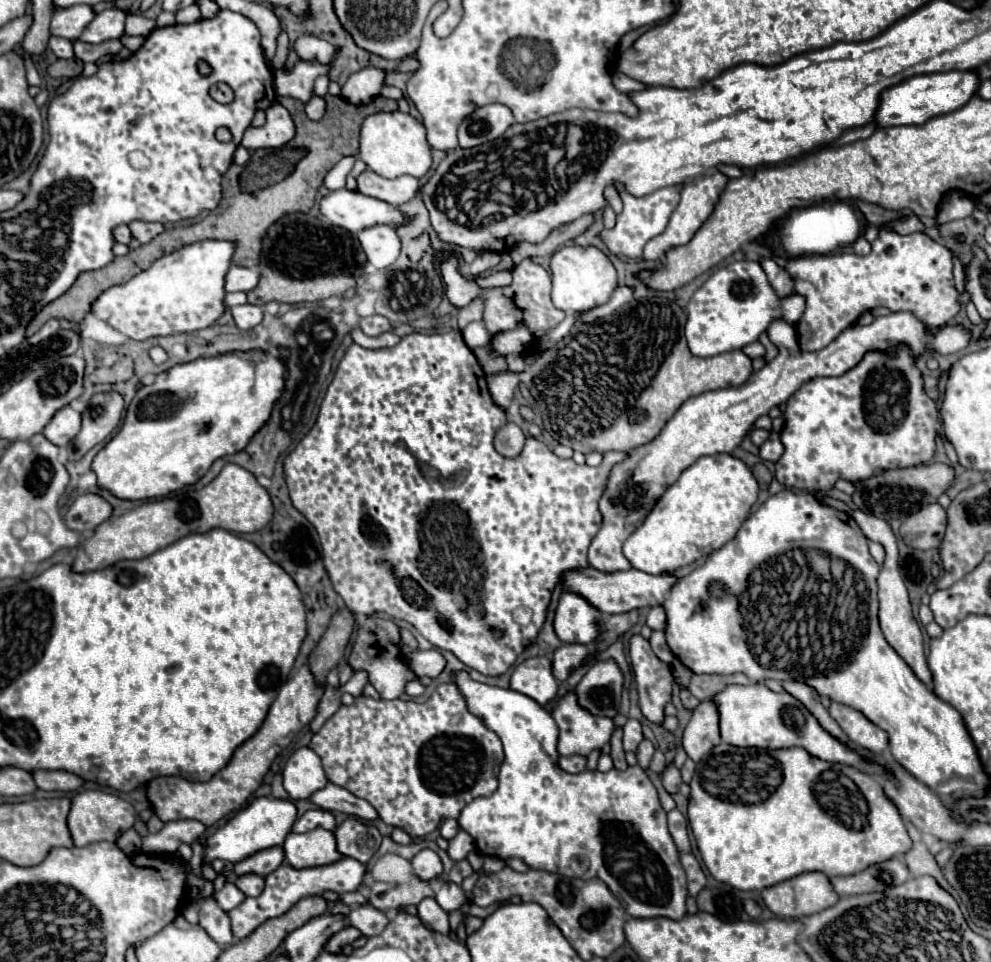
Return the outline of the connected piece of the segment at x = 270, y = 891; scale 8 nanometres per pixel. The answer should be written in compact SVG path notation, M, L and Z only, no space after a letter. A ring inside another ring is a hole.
M341 858L339 862L333 862L333 864L327 864L327 866L315 866L315 870L295 870L293 866L281 864L275 872L271 872L265 878L265 888L257 898L245 898L237 908L233 908L229 912L231 930L237 938L245 938L259 924L263 924L269 918L277 918L277 916L285 914L291 906L295 906L305 896L321 894L325 890L333 890L337 894L353 892L361 886L363 872L365 872L365 866L361 862L357 862L355 858Z

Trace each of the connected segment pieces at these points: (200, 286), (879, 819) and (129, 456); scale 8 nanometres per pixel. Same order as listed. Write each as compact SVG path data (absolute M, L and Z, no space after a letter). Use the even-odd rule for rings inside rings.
M203 240L195 242L189 246L183 246L175 250L169 256L163 256L153 262L151 268L145 272L139 272L133 276L129 282L113 286L105 290L95 302L93 302L93 316L107 322L121 334L133 338L133 340L147 340L155 336L167 336L175 332L195 332L201 328L211 326L225 310L223 306L223 278L231 266L231 256L233 256L235 246L231 242L219 242L219 240Z
M719 744L697 764L689 786L688 822L703 864L717 882L737 890L763 890L803 872L823 872L829 878L849 876L911 848L899 810L883 794L875 776L855 766L819 760L803 748L741 750Z
M265 350L227 352L219 356L197 358L177 364L161 372L151 386L139 388L135 394L121 430L95 456L93 470L101 488L107 488L117 498L145 500L159 498L183 486L195 484L211 468L217 458L235 454L265 426L275 402L285 392L287 362Z

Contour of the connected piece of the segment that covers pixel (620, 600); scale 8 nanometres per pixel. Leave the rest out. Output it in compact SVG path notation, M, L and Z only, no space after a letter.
M579 568L579 570L567 570L561 576L561 586L565 592L573 592L583 596L591 606L595 606L599 612L609 612L609 614L619 614L619 612L629 612L635 608L651 608L651 606L661 606L673 588L677 578L669 572L663 574L647 574L641 570L625 570L625 572L613 572L605 574L595 568Z

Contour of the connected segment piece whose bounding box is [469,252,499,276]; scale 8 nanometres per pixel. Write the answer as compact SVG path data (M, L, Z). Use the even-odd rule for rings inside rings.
M479 252L479 256L475 258L475 262L471 264L471 274L475 276L477 270L489 270L499 262L499 254L491 254L491 252Z

